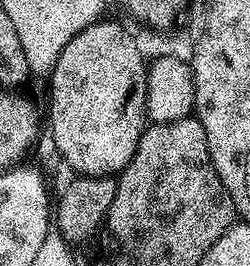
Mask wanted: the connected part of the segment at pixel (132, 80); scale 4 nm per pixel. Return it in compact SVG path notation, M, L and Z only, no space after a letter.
M118 23L88 25L60 53L50 79L50 135L62 159L79 176L117 176L132 161L136 145L147 126L146 69L138 43Z

